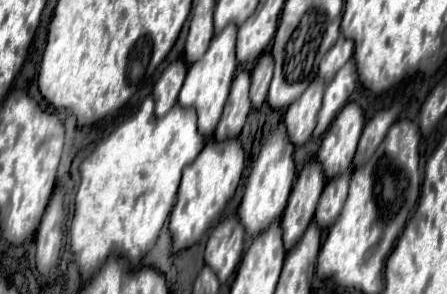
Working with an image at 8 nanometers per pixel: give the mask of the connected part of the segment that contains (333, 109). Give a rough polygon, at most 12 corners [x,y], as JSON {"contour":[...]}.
{"contour":[[348,60],[324,84],[314,136],[322,136],[348,102],[358,74]]}

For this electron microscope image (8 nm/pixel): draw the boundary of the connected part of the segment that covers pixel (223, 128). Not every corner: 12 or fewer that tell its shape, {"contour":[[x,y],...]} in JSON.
{"contour":[[250,74],[234,76],[216,140],[240,134],[250,112]]}

